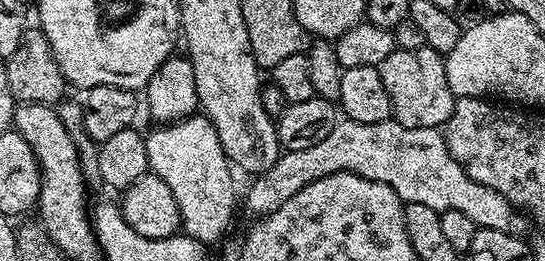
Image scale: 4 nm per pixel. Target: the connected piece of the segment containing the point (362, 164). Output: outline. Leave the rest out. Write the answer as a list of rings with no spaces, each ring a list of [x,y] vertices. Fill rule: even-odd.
[[[346,118],[340,119],[329,130],[329,135],[321,138],[321,142],[309,146],[306,150],[284,151],[269,166],[269,170],[256,175],[251,184],[251,189],[247,192],[247,208],[252,212],[252,217],[259,218],[269,215],[273,210],[277,210],[297,194],[309,182],[317,182],[317,178],[325,178],[329,174],[338,172],[352,172],[361,178],[369,178],[389,186],[398,194],[400,200],[412,204],[421,202],[421,206],[429,206],[429,210],[437,210],[439,213],[445,210],[461,210],[461,214],[466,214],[468,218],[473,218],[473,222],[480,228],[492,228],[512,234],[526,233],[527,224],[522,220],[514,204],[511,204],[497,190],[489,186],[481,186],[465,174],[462,166],[449,154],[447,141],[444,133],[438,128],[406,128],[401,126],[393,118],[385,122],[357,122]]]

